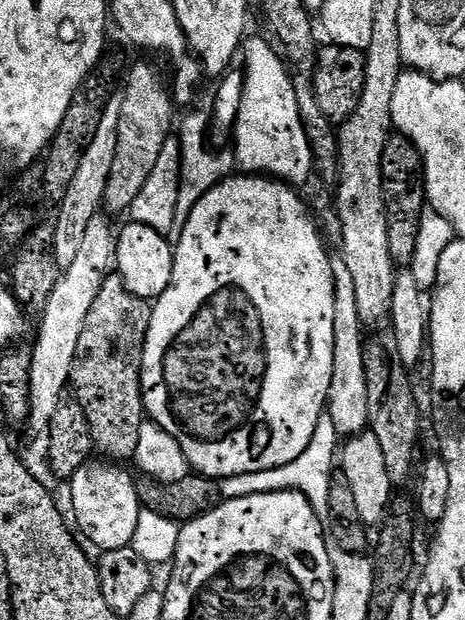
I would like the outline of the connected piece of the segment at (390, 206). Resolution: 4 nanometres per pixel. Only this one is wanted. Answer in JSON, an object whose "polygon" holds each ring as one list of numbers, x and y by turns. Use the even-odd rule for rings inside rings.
{"polygon":[[392,133,383,153,383,199,389,228,389,252,396,267,410,267,417,252,417,234,427,206,427,173,423,154,403,134]]}

